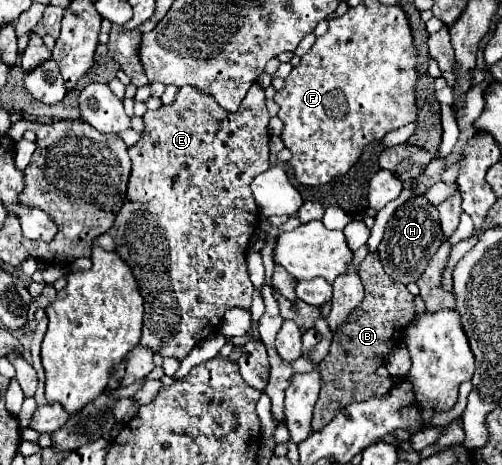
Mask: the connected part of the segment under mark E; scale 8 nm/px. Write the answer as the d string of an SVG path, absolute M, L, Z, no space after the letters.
M255 83L249 93L245 95L241 107L237 113L227 113L225 109L221 109L213 97L201 93L199 89L193 89L193 87L181 87L179 93L177 93L177 99L171 103L171 105L163 105L159 107L157 111L147 111L145 113L145 131L141 133L141 139L137 145L133 145L129 149L129 157L133 161L133 171L131 171L131 177L129 177L129 187L127 187L127 197L125 201L133 201L133 205L141 205L141 213L153 213L153 217L157 217L157 225L149 225L149 221L145 221L145 217L137 217L137 221L133 221L133 225L129 225L129 229L117 229L117 225L113 223L111 227L111 237L115 239L115 245L117 245L117 253L123 257L123 261L131 267L137 283L139 283L139 289L141 289L141 297L145 301L145 319L143 319L143 335L141 335L141 345L147 347L147 349L153 349L153 353L161 355L161 357L175 357L179 361L183 361L191 349L207 339L209 335L217 333L219 331L219 323L225 315L227 309L233 309L233 307L243 307L243 309L249 309L251 307L251 293L253 293L253 283L249 279L249 273L247 273L247 263L245 263L245 253L247 253L247 247L249 247L249 241L253 239L255 231L257 231L257 215L259 215L259 209L253 201L253 193L249 189L249 183L253 181L255 175L259 175L261 171L269 169L269 113L267 113L267 107L265 107L265 95L263 95L263 89Z

